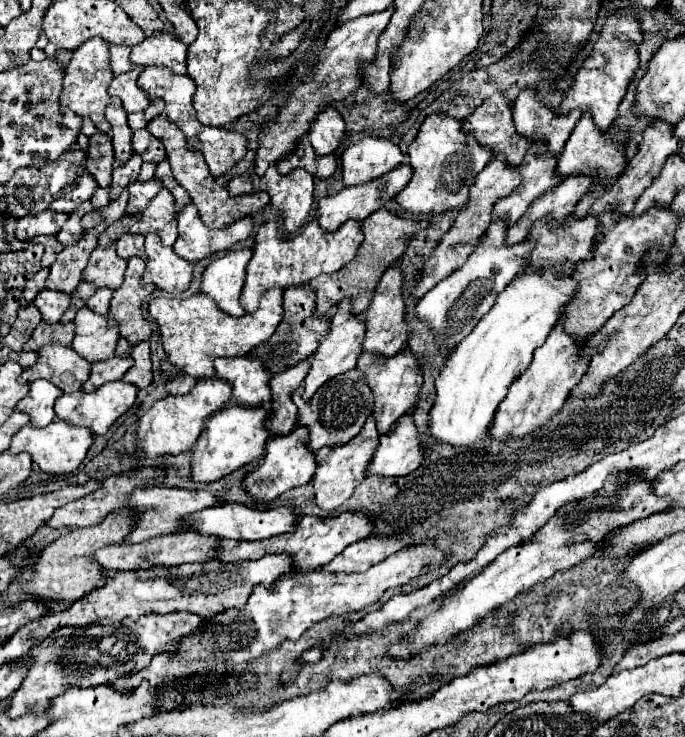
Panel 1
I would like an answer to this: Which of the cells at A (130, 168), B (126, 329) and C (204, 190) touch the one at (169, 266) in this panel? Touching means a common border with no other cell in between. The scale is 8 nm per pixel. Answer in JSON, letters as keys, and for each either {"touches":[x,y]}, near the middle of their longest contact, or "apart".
{"A":"apart","B":{"touches":[144,274]},"C":"apart"}

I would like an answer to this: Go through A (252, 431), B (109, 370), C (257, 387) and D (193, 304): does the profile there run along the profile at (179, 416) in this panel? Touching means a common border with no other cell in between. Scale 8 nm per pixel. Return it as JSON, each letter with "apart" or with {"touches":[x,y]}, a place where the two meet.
{"A":{"touches":[203,425]},"B":"apart","C":{"touches":[229,386]},"D":{"touches":[207,377]}}

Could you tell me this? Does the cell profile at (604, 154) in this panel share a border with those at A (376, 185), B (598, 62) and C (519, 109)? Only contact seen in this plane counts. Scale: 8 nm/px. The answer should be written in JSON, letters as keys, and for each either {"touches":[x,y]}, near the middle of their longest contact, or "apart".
{"A":"apart","B":{"touches":[594,123]},"C":{"touches":[569,135]}}

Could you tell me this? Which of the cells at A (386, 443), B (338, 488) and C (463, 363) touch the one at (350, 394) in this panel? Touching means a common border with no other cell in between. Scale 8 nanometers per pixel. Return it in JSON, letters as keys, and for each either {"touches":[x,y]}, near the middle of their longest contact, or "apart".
{"A":"apart","B":{"touches":[349,441]},"C":"apart"}

